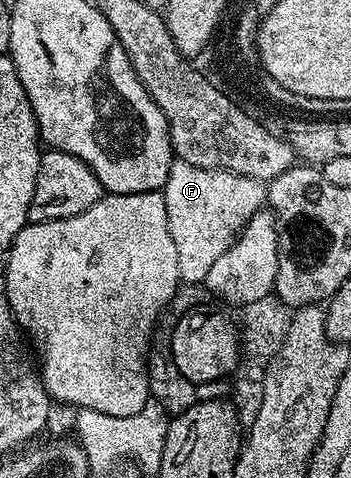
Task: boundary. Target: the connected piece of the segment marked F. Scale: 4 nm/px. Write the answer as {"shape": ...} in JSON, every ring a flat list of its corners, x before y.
{"shape":[[175,161,161,191,168,212,168,232,176,243,178,277,186,284,205,283,208,268,241,234,246,221,266,202,266,186,248,176,227,170,196,168,187,162]]}

